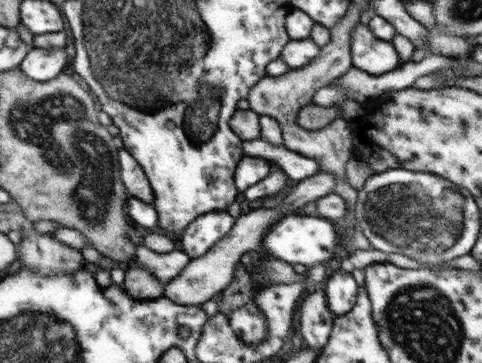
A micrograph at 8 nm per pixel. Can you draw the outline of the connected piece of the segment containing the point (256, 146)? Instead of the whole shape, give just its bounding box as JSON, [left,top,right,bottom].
[242,137,319,184]

